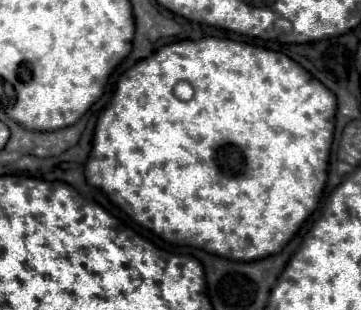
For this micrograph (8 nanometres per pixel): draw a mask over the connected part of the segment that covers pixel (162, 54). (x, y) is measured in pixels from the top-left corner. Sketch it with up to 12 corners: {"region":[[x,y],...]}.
{"region":[[166,44],[88,182],[166,242],[278,254],[336,96],[286,54]]}

